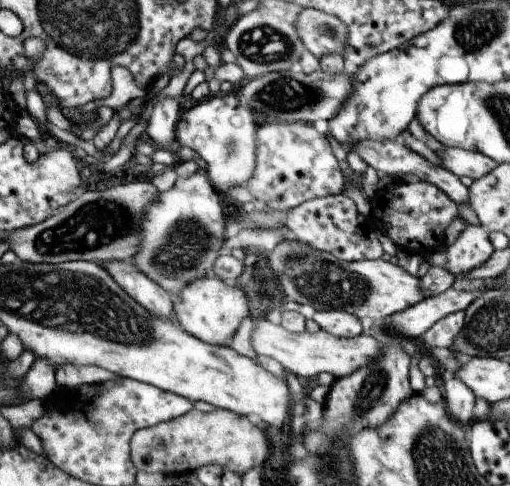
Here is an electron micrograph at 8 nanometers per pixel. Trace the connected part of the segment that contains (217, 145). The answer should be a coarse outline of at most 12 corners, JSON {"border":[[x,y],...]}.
{"border":[[235,91],[181,112],[176,142],[224,195],[256,168],[256,126]]}

